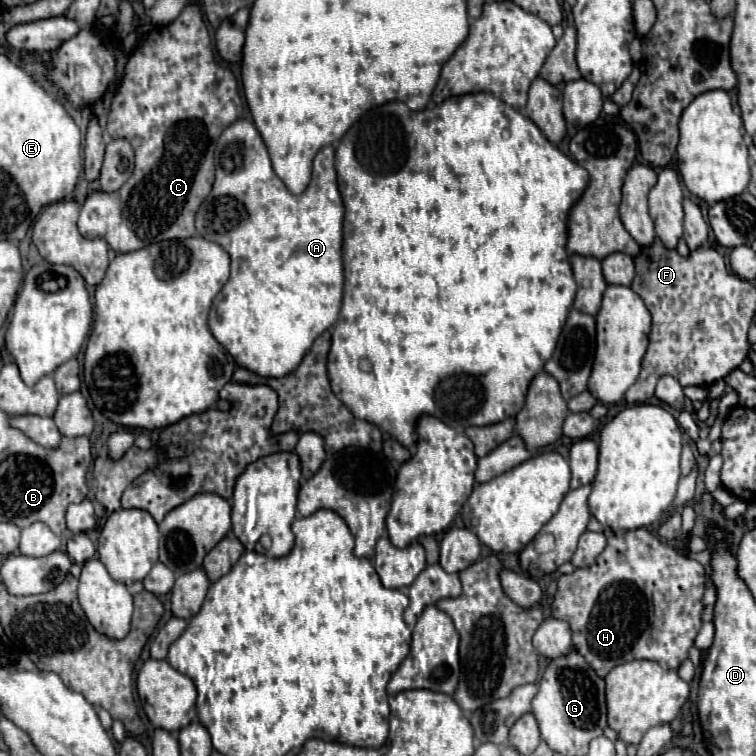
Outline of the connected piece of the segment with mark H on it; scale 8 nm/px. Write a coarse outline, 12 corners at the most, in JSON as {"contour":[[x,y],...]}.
{"contour":[[647,528],[561,576],[551,614],[601,678],[677,670],[705,568]]}

